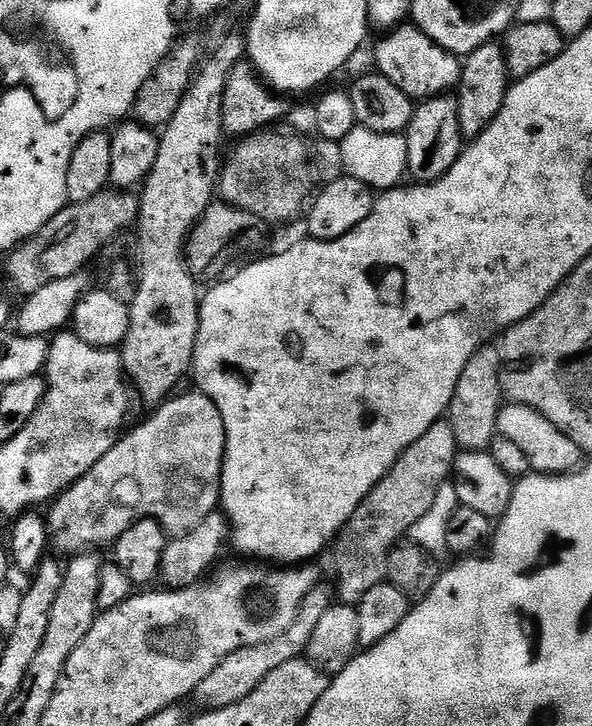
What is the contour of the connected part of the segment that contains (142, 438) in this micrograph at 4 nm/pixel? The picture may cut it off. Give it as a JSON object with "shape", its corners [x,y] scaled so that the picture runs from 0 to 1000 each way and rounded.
{"shape":[[[331,537],[331,540],[314,541],[313,545],[304,544],[297,543],[279,551],[258,566],[264,569],[245,584],[233,585],[225,595],[211,594],[198,606],[194,614],[139,660],[130,661],[127,667],[120,667],[110,678],[103,678],[100,683],[86,690],[84,698],[88,701],[78,705],[78,720],[83,734],[91,740],[91,755],[95,752],[96,758],[103,760],[103,763],[100,762],[103,767],[120,769],[132,760],[160,756],[164,753],[160,749],[188,751],[233,713],[265,716],[275,725],[279,734],[285,740],[294,740],[328,730],[328,725],[334,725],[355,707],[367,704],[372,693],[372,660],[375,658],[375,642],[378,640],[378,621],[382,620],[378,577],[368,565],[368,559],[361,559],[358,550],[345,544],[343,539]]]}

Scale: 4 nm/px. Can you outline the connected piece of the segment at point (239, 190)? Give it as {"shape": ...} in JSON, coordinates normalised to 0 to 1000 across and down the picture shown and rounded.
{"shape":[[[454,174],[410,189],[405,200],[377,216],[368,238],[370,274],[429,295],[453,311],[486,309],[505,292],[508,296],[530,264],[519,191],[473,175],[480,174]]]}

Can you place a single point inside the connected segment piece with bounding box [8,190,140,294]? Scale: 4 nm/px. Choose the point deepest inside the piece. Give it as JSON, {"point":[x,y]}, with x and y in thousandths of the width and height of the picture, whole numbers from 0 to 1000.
{"point":[110,337]}

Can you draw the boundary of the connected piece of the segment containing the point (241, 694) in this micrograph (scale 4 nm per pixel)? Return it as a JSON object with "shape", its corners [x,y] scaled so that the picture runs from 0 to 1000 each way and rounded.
{"shape":[[[547,802],[535,803],[532,810],[514,820],[514,828],[500,846],[500,855],[473,877],[456,884],[443,884],[436,890],[404,893],[395,895],[395,901],[375,906],[367,920],[353,931],[341,934],[328,955],[328,964],[340,970],[340,977],[363,978],[395,972],[395,967],[416,961],[416,956],[427,953],[443,939],[443,934],[456,928],[456,923],[470,923],[470,917],[483,917],[483,912],[505,909],[519,899],[524,873],[530,873],[544,846],[551,846],[551,840],[559,837],[563,831],[563,811],[556,806],[552,810]]]}

